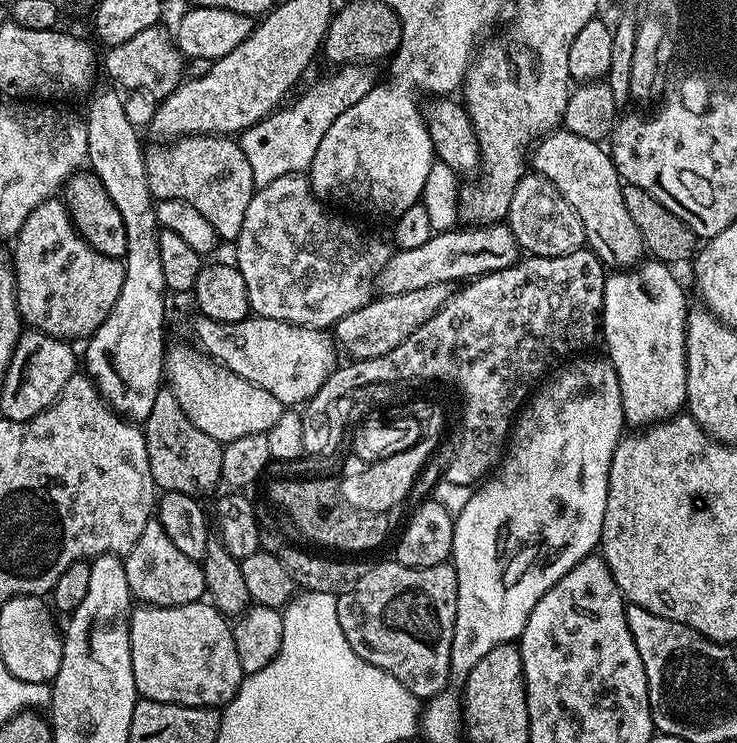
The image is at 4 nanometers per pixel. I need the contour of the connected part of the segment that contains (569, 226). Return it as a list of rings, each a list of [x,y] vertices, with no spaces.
[[[526,174],[510,198],[510,210],[506,217],[508,228],[514,234],[517,245],[525,253],[534,256],[561,256],[585,247],[584,227],[576,211],[557,188],[539,174]]]

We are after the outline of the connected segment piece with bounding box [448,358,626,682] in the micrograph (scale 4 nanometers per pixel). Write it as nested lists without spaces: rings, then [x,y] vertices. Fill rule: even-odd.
[[[576,358],[571,361],[568,372],[560,372],[556,377],[545,379],[535,389],[534,395],[523,405],[522,411],[515,417],[510,429],[510,435],[506,441],[506,451],[498,467],[473,491],[470,502],[461,512],[454,516],[454,538],[452,539],[452,554],[450,563],[456,570],[456,621],[454,622],[454,638],[450,646],[450,670],[449,677],[453,681],[467,681],[468,675],[490,654],[494,646],[515,641],[524,633],[524,627],[528,616],[538,606],[538,602],[546,595],[571,570],[578,561],[584,559],[599,545],[602,534],[602,522],[606,514],[606,490],[608,489],[608,475],[610,474],[610,462],[617,444],[622,439],[620,431],[626,428],[624,411],[622,410],[622,398],[618,386],[618,374],[607,359],[584,360],[588,358]]]

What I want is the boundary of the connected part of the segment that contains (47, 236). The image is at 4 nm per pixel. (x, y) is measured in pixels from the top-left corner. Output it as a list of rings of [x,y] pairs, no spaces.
[[[63,203],[39,204],[14,237],[10,276],[16,279],[14,305],[29,329],[65,342],[87,338],[110,314],[124,281],[124,265],[117,257],[96,252],[81,238]]]

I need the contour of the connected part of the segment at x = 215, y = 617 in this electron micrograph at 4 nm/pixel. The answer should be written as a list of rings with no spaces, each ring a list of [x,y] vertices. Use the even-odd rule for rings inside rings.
[[[208,602],[183,604],[173,608],[136,606],[131,609],[130,662],[137,697],[163,704],[181,704],[183,708],[223,709],[235,698],[246,673],[238,662],[233,625]]]

